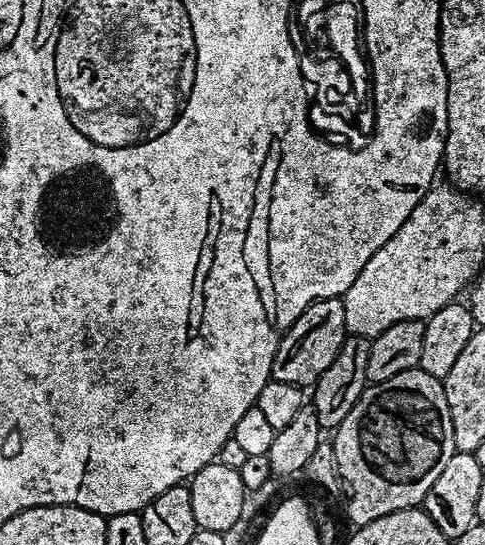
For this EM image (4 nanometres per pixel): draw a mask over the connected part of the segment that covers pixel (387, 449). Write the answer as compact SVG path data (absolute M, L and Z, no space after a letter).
M421 368L401 371L393 379L368 384L363 394L353 403L353 411L334 430L335 463L342 484L347 489L347 517L352 526L368 525L381 515L393 511L422 506L429 487L441 475L445 463L457 452L453 439L453 419L449 415L449 403L445 399L443 382Z

